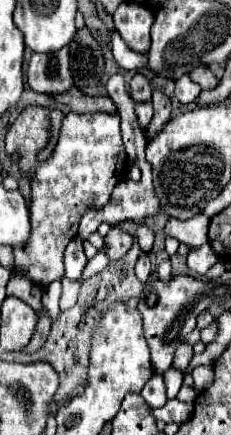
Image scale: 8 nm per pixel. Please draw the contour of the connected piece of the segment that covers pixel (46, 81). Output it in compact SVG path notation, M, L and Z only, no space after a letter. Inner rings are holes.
M66 46L52 54L32 54L26 70L28 86L42 94L62 94L70 90L74 82L68 64Z

